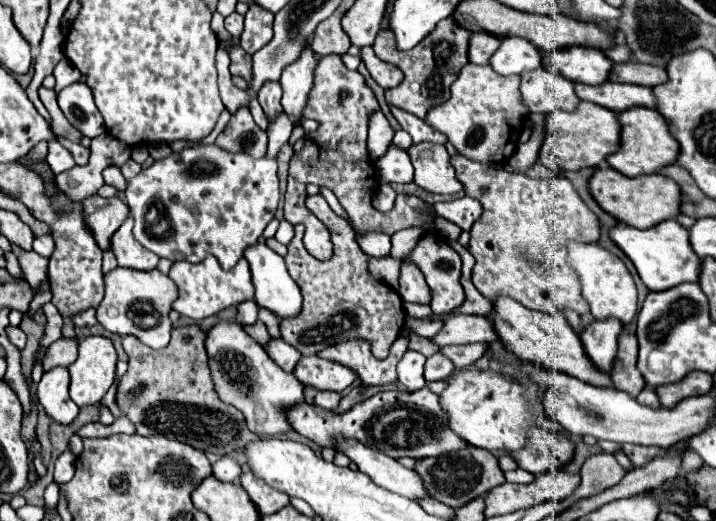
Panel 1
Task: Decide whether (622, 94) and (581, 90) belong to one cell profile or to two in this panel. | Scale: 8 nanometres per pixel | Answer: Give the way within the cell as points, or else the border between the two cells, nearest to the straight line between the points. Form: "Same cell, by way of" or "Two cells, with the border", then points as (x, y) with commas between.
Same cell, by way of (597, 97)

